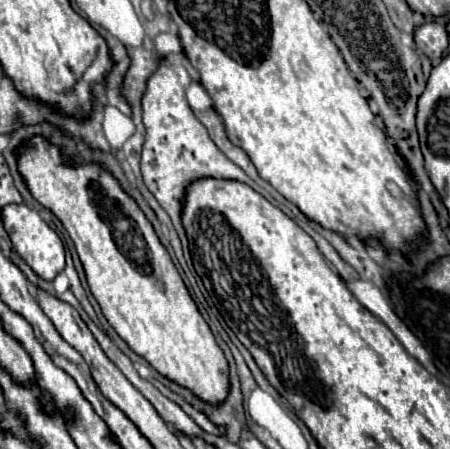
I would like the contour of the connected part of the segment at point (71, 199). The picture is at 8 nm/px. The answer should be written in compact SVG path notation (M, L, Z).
M34 137L28 145L18 149L18 171L22 173L34 199L48 207L62 221L64 229L72 237L78 257L84 265L90 291L114 331L162 377L190 389L204 403L220 405L230 393L230 367L224 357L224 351L216 343L208 323L204 321L194 299L190 297L166 247L158 241L150 221L140 211L136 201L126 195L118 181L106 171L102 171L98 165L68 165L66 157L60 157L60 149L50 145L42 137Z

